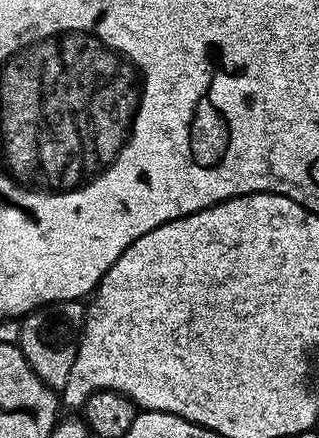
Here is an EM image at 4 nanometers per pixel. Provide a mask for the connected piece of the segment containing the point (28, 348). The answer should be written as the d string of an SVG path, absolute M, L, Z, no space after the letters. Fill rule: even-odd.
M72 299L49 303L32 311L30 315L20 320L21 342L19 344L23 357L27 357L27 365L39 377L39 381L46 383L54 391L61 393L71 377L71 368L75 365L77 356L77 340L85 321L86 304Z

